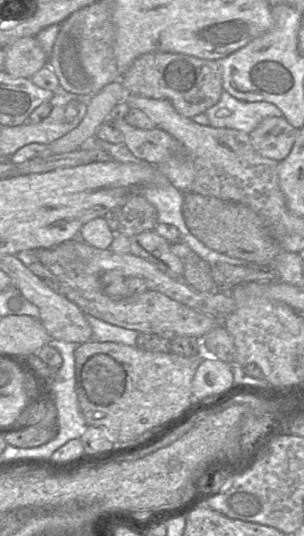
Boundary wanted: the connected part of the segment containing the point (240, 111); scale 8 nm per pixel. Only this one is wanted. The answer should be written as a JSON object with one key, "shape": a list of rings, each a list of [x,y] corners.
{"shape":[[[227,91],[221,93],[219,101],[207,109],[210,126],[231,128],[246,133],[253,131],[267,117],[281,117],[282,111],[267,101],[245,102],[238,100]]]}

